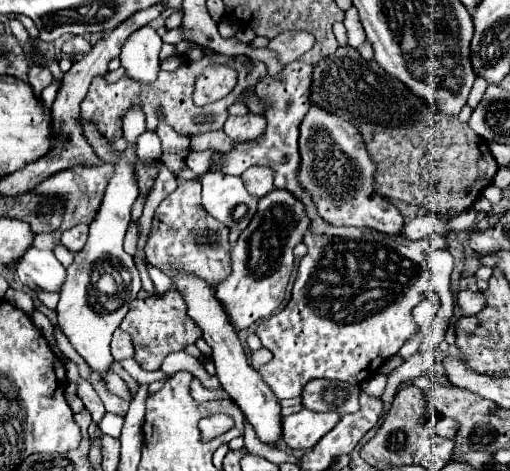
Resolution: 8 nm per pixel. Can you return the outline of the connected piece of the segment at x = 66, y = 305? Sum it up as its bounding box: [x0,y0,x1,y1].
[56,105,146,379]

